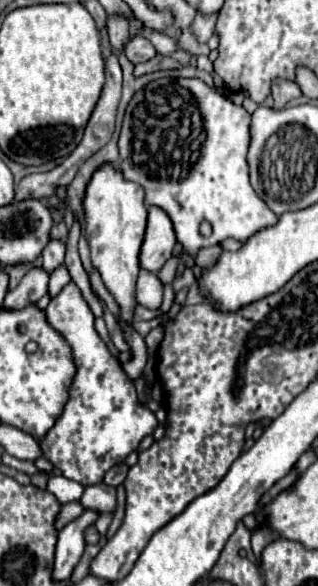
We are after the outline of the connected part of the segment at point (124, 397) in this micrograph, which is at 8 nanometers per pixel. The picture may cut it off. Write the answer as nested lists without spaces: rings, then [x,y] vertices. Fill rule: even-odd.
[[[71,281],[63,291],[51,299],[45,309],[47,321],[57,329],[71,345],[77,373],[71,385],[71,397],[63,415],[55,427],[39,441],[43,455],[61,473],[81,485],[93,485],[103,481],[103,475],[137,449],[145,435],[151,435],[157,419],[139,403],[133,381],[123,371],[121,363],[109,353],[107,345],[95,331],[95,315],[83,299],[77,285]]]

